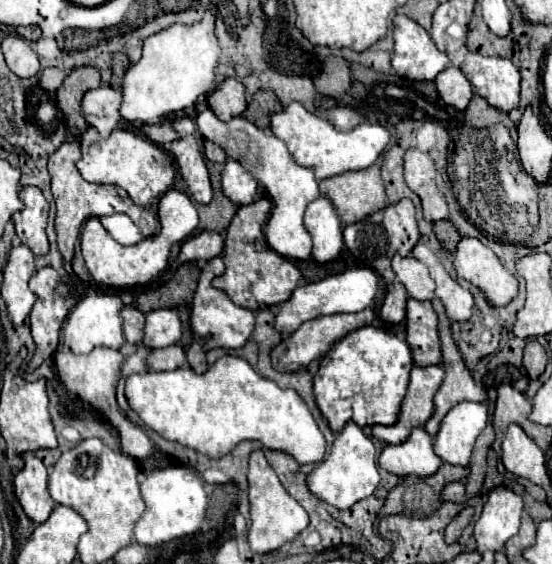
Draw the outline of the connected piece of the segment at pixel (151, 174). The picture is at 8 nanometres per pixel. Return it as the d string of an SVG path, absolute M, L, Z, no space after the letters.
M89 127L81 137L81 159L77 161L77 169L89 183L117 185L125 189L139 207L151 207L175 183L173 157L161 145L123 129L115 129L103 139L97 129Z

